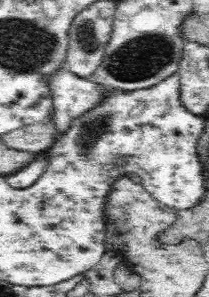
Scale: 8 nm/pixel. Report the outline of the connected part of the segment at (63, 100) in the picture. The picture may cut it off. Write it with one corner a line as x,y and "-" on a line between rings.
64,67
49,76
49,89
53,101
50,118
54,122
56,134
60,136
71,128
75,118
87,114
95,106
101,106
113,92
121,91
93,83
89,78
77,77

